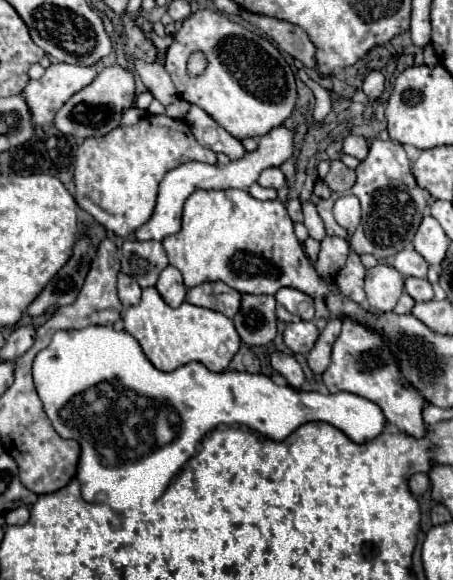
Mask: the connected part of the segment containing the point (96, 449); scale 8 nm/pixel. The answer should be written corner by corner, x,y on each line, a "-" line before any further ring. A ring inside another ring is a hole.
112,325
58,331
50,345
36,355
32,363
32,377
56,433
60,437
76,439
82,447
76,475
82,487
82,497
88,503
108,505
118,513
138,503
146,497
146,493
150,501
156,501
180,467
196,453
200,439
218,425
238,423
274,441
282,441
308,421
324,421
338,427
354,443
376,439
386,429
382,409
354,393
322,395
316,391
294,391
288,385
272,383
272,379
262,373
212,373
202,363
186,363
170,373
158,371
144,355
140,343
130,333
116,331

